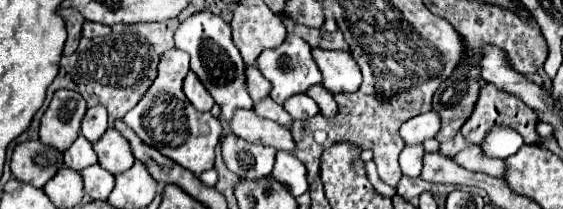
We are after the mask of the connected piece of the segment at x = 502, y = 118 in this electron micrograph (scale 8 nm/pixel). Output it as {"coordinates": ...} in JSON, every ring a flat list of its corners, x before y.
{"coordinates":[[486,83,486,85,482,87,482,93,480,93,480,99,478,99,478,103,476,103,476,109,474,109,472,117,462,125,460,131,462,131,462,135,466,137,466,141,478,145,478,143,482,143,484,135,486,135,494,125,508,125,508,127,516,129,516,131,524,137,524,143,526,143,526,145,540,145,542,139,540,139,540,135,538,135,538,131,536,131,536,123,538,123,538,121,536,113,534,113,526,103,522,103,522,99,518,99,518,97,506,93,506,91,500,91,500,89,498,89,496,85,492,85,492,83]]}

